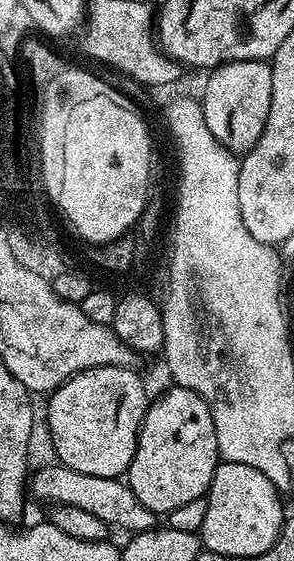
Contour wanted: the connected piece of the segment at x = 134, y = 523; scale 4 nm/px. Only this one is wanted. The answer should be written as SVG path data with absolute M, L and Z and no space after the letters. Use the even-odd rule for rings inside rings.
M61 464L43 466L32 478L32 494L42 502L50 502L57 506L75 506L84 512L92 512L92 516L100 516L107 527L119 526L122 530L137 532L153 530L156 526L156 516L132 492L129 484L122 478L105 478L104 476L87 476L84 472L76 472Z

